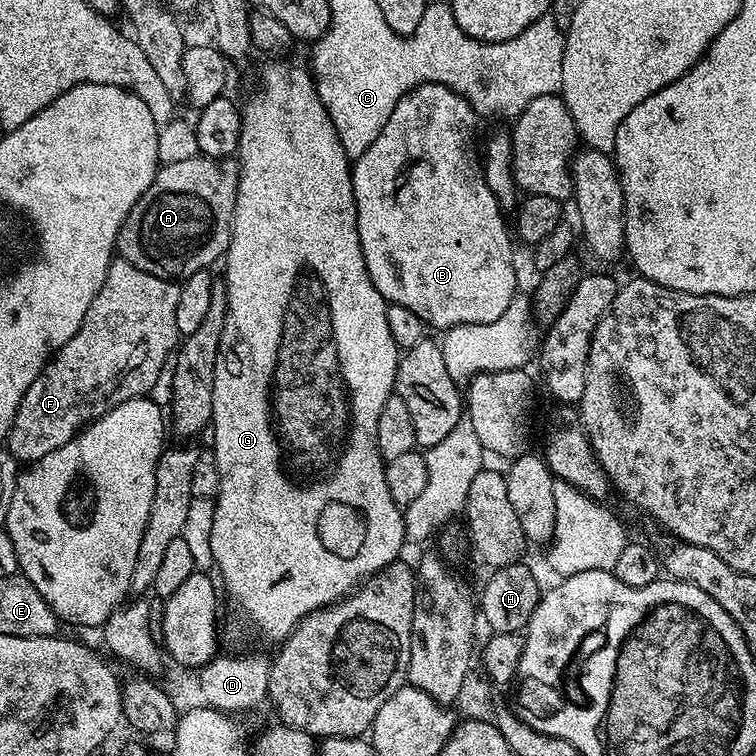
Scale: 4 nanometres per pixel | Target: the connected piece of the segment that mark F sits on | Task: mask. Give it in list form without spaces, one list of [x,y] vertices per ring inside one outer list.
[[[113,258],[106,270],[106,282],[102,282],[102,290],[94,294],[94,302],[90,302],[90,310],[86,310],[82,326],[78,326],[74,338],[70,338],[66,346],[56,351],[50,363],[26,390],[12,429],[8,432],[7,452],[18,462],[41,460],[46,458],[46,454],[58,450],[58,446],[66,446],[66,442],[73,440],[81,428],[99,416],[105,416],[114,410],[114,406],[147,397],[154,382],[158,382],[158,374],[166,371],[166,361],[175,353],[181,339],[174,322],[179,293],[180,284],[177,281],[146,274],[146,270],[138,270],[138,266],[130,262]]]

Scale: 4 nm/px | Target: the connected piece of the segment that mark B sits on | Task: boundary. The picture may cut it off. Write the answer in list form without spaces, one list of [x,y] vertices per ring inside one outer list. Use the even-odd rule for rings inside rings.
[[[419,84],[417,88],[410,90],[396,103],[386,126],[382,126],[378,138],[374,138],[374,142],[370,142],[370,150],[362,153],[352,164],[358,238],[362,242],[366,270],[370,274],[374,286],[382,293],[388,304],[406,306],[406,310],[414,310],[414,314],[418,314],[418,318],[422,318],[429,329],[447,330],[463,324],[494,322],[494,318],[502,318],[502,314],[506,314],[510,302],[518,295],[516,264],[512,261],[514,236],[509,225],[508,228],[504,225],[505,213],[494,198],[484,177],[482,160],[478,155],[478,148],[476,152],[476,140],[472,137],[472,127],[476,123],[478,123],[478,117],[472,111],[472,106],[465,96],[459,96],[453,88],[447,88],[444,84]]]

